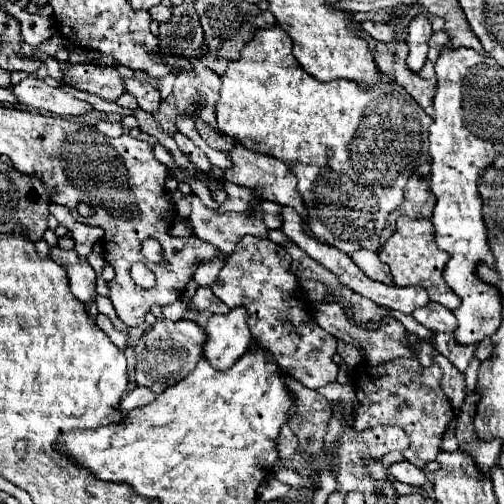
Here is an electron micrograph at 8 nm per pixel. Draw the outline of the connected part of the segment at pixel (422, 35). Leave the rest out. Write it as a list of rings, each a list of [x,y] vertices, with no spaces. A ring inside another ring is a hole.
[[[415,17],[409,27],[407,27],[407,45],[409,45],[409,55],[407,55],[407,67],[413,73],[419,73],[423,63],[427,61],[427,41],[433,35],[431,23],[425,17]]]

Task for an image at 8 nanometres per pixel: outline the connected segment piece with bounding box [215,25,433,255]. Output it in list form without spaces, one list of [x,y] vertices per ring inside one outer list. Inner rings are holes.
[[[277,25],[273,29],[259,29],[259,33],[255,33],[255,37],[243,47],[241,57],[237,61],[231,61],[227,71],[221,75],[221,91],[219,91],[219,101],[215,105],[217,129],[227,133],[227,135],[231,135],[231,137],[235,137],[246,148],[261,154],[271,155],[271,157],[277,157],[277,159],[283,159],[291,167],[291,171],[299,179],[297,189],[303,195],[305,207],[309,211],[307,225],[313,229],[313,233],[317,237],[325,239],[329,245],[333,245],[337,249],[343,249],[349,255],[353,255],[359,249],[367,249],[367,251],[379,253],[381,251],[381,231],[385,227],[387,215],[401,205],[401,201],[403,201],[403,187],[405,187],[407,179],[411,177],[411,173],[419,165],[431,161],[431,155],[429,155],[429,149],[427,149],[427,129],[429,129],[433,119],[413,101],[413,97],[401,85],[395,83],[395,77],[391,73],[381,73],[383,81],[379,81],[379,85],[375,85],[375,89],[367,89],[367,91],[359,89],[359,85],[355,85],[355,81],[345,81],[345,79],[327,81],[327,83],[325,81],[317,81],[315,77],[305,73],[303,67],[297,63],[297,59],[291,53],[291,45],[293,45],[291,37],[283,29],[279,29]],[[301,165],[311,165],[311,169],[313,169],[311,177],[309,177],[309,181],[305,185],[307,189],[301,189]]]

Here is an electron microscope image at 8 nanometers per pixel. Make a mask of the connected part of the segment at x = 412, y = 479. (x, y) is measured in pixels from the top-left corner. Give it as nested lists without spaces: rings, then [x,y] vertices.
[[[401,461],[401,463],[395,463],[391,467],[391,473],[397,481],[401,483],[407,483],[407,485],[413,485],[413,487],[423,487],[427,483],[427,475],[423,469],[411,465],[409,461]]]

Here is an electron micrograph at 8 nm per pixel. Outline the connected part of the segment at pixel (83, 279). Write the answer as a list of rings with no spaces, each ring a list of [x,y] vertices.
[[[59,247],[49,249],[49,255],[55,263],[65,267],[73,295],[79,301],[89,303],[95,297],[95,279],[97,279],[91,265],[87,261],[81,261],[75,251],[65,251]]]

